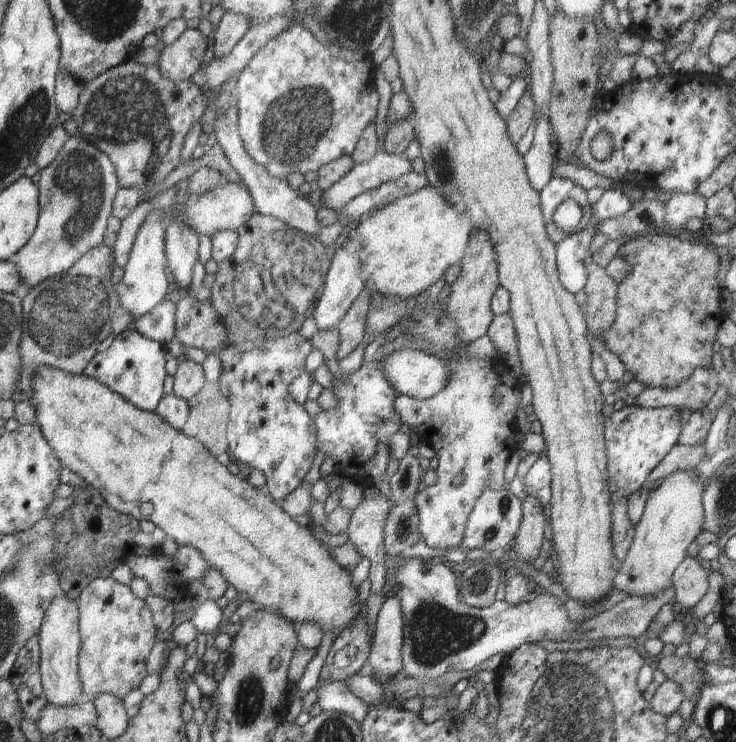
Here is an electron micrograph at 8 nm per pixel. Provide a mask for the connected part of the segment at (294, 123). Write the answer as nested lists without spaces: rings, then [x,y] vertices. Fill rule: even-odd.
[[[296,23],[294,26],[290,26],[286,32],[282,32],[280,36],[276,38],[270,38],[266,46],[262,46],[256,56],[252,60],[248,61],[248,64],[244,67],[244,70],[237,78],[237,107],[238,107],[238,132],[240,138],[244,143],[246,152],[250,155],[252,160],[255,160],[274,178],[285,180],[290,174],[294,172],[300,172],[303,175],[310,172],[317,172],[322,166],[336,160],[338,157],[348,155],[354,152],[358,140],[362,138],[362,134],[366,130],[366,127],[370,128],[370,124],[374,124],[376,120],[376,114],[378,114],[378,102],[380,96],[378,90],[376,90],[376,84],[374,81],[374,72],[376,65],[370,55],[364,54],[364,52],[358,52],[358,50],[350,50],[350,48],[342,48],[338,42],[329,40],[327,42],[320,42],[317,37],[308,30],[308,27],[303,26],[302,23]]]

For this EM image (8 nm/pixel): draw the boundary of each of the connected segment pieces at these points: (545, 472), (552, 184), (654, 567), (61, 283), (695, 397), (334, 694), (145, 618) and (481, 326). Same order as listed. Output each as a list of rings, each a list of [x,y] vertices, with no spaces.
[[[540,456],[528,470],[523,484],[525,492],[534,496],[541,506],[551,502],[552,472],[547,456]]]
[[[552,177],[550,182],[539,192],[539,195],[546,230],[550,240],[554,244],[558,244],[562,239],[567,237],[565,232],[556,228],[552,218],[554,210],[565,200],[574,200],[582,208],[582,220],[578,222],[578,226],[573,232],[580,232],[580,230],[586,228],[589,222],[594,219],[592,206],[588,203],[586,197],[586,190],[580,188],[578,184],[574,184],[568,178]]]
[[[694,468],[689,470],[676,470],[670,476],[666,476],[657,489],[650,491],[650,497],[646,500],[644,512],[640,522],[635,524],[634,540],[626,555],[626,560],[618,565],[617,574],[612,580],[613,588],[622,592],[631,593],[642,598],[656,598],[660,592],[668,590],[672,586],[672,576],[679,564],[682,564],[686,556],[686,549],[695,542],[696,536],[703,528],[703,488],[704,484],[694,474]]]
[[[103,243],[86,252],[66,272],[52,276],[34,288],[28,288],[21,301],[22,340],[18,346],[18,354],[22,372],[12,392],[11,399],[15,403],[30,401],[30,384],[36,368],[50,366],[68,374],[83,374],[83,370],[97,353],[100,342],[110,336],[114,312],[121,304],[110,282],[114,262],[113,250]]]
[[[713,364],[708,370],[696,368],[688,380],[676,388],[646,387],[636,397],[636,405],[644,408],[672,407],[678,410],[702,410],[715,395],[718,384],[718,372]]]
[[[324,682],[316,689],[318,702],[322,710],[340,712],[351,716],[359,725],[364,722],[369,711],[366,702],[362,702],[344,682]]]
[[[98,577],[83,588],[76,600],[79,610],[79,631],[81,648],[78,656],[78,676],[82,682],[82,694],[85,701],[94,702],[98,694],[112,694],[118,700],[124,700],[128,692],[136,690],[147,674],[147,660],[156,643],[157,626],[152,612],[145,601],[140,600],[128,585],[119,583],[112,577]]]
[[[476,230],[470,233],[466,252],[460,265],[460,276],[452,284],[450,295],[442,302],[442,308],[454,320],[454,324],[458,324],[458,336],[462,336],[462,340],[469,343],[480,337],[486,337],[494,318],[490,305],[491,298],[499,286],[498,262],[488,232]]]

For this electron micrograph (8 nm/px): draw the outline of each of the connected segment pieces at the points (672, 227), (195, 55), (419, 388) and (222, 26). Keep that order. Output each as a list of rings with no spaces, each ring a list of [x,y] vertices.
[[[697,191],[690,194],[674,193],[664,207],[666,232],[678,235],[685,231],[688,220],[704,219],[706,205],[706,198]]]
[[[187,28],[174,44],[163,46],[157,67],[175,83],[188,81],[204,62],[207,49],[206,36],[198,28]]]
[[[402,348],[402,350],[394,350],[388,356],[377,358],[382,368],[382,376],[386,376],[386,382],[394,386],[394,390],[399,395],[417,398],[418,400],[428,399],[436,396],[450,380],[450,367],[446,366],[442,359],[422,350],[412,350],[412,348]]]
[[[226,11],[219,24],[215,27],[212,48],[215,58],[224,58],[232,52],[232,48],[242,40],[249,29],[251,19],[244,14]]]

